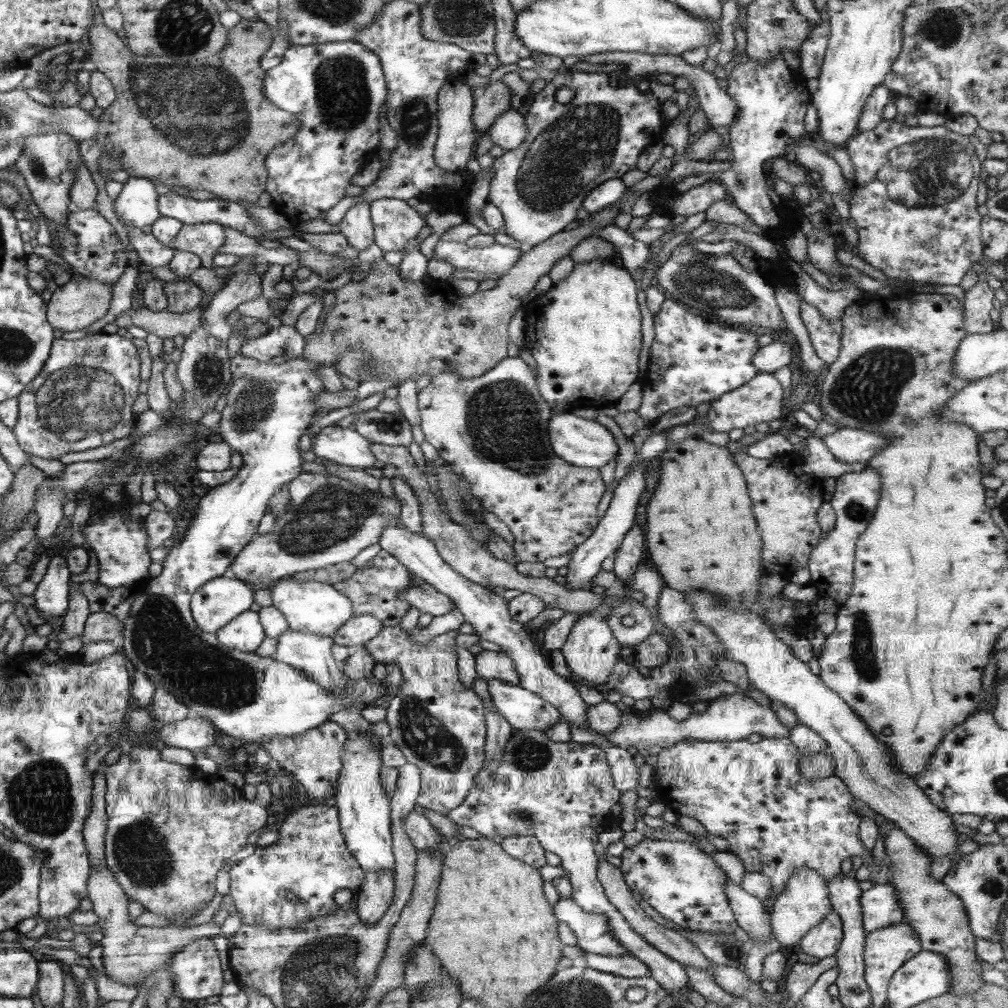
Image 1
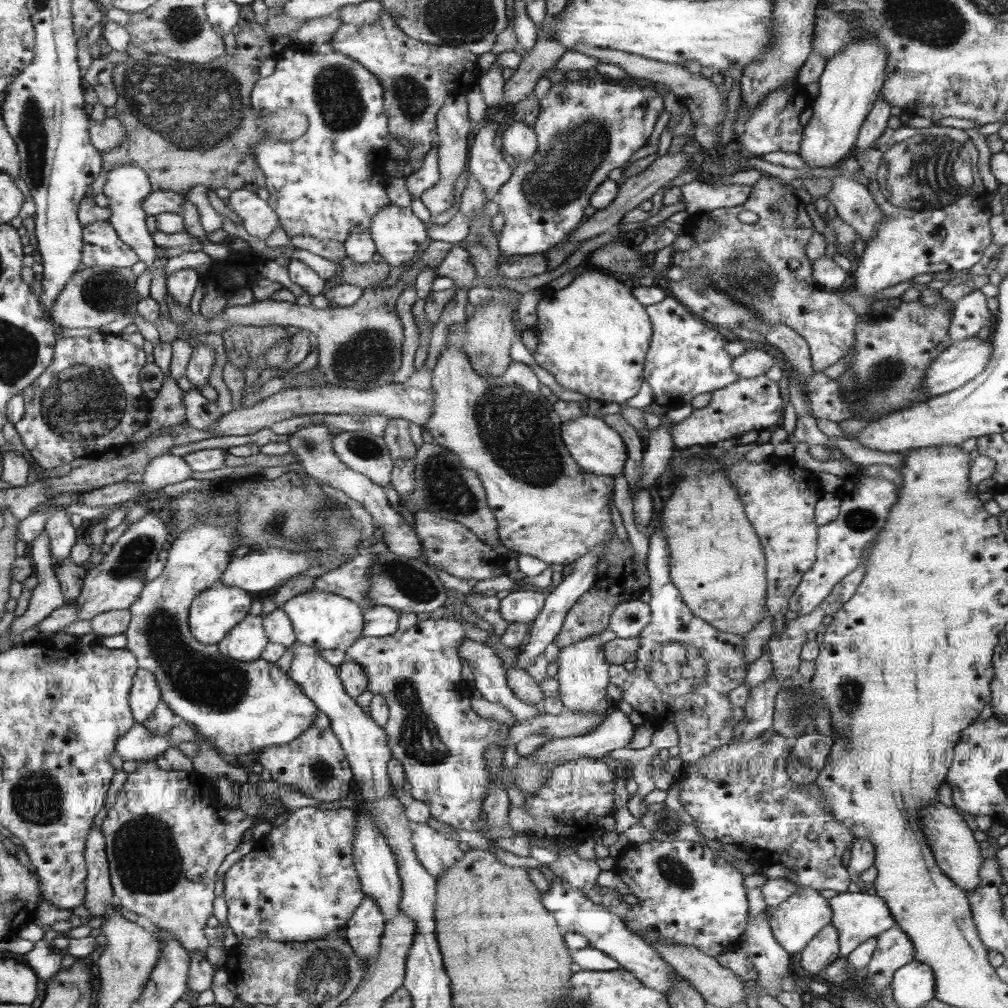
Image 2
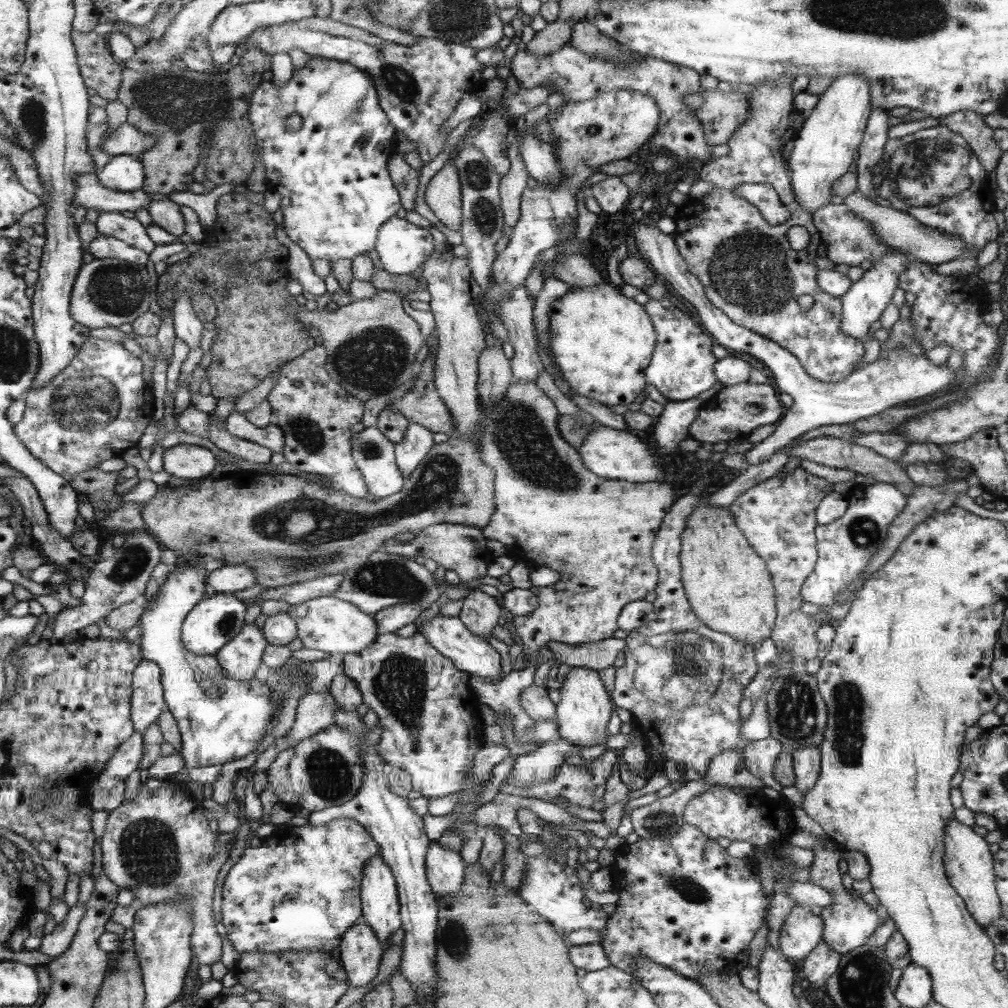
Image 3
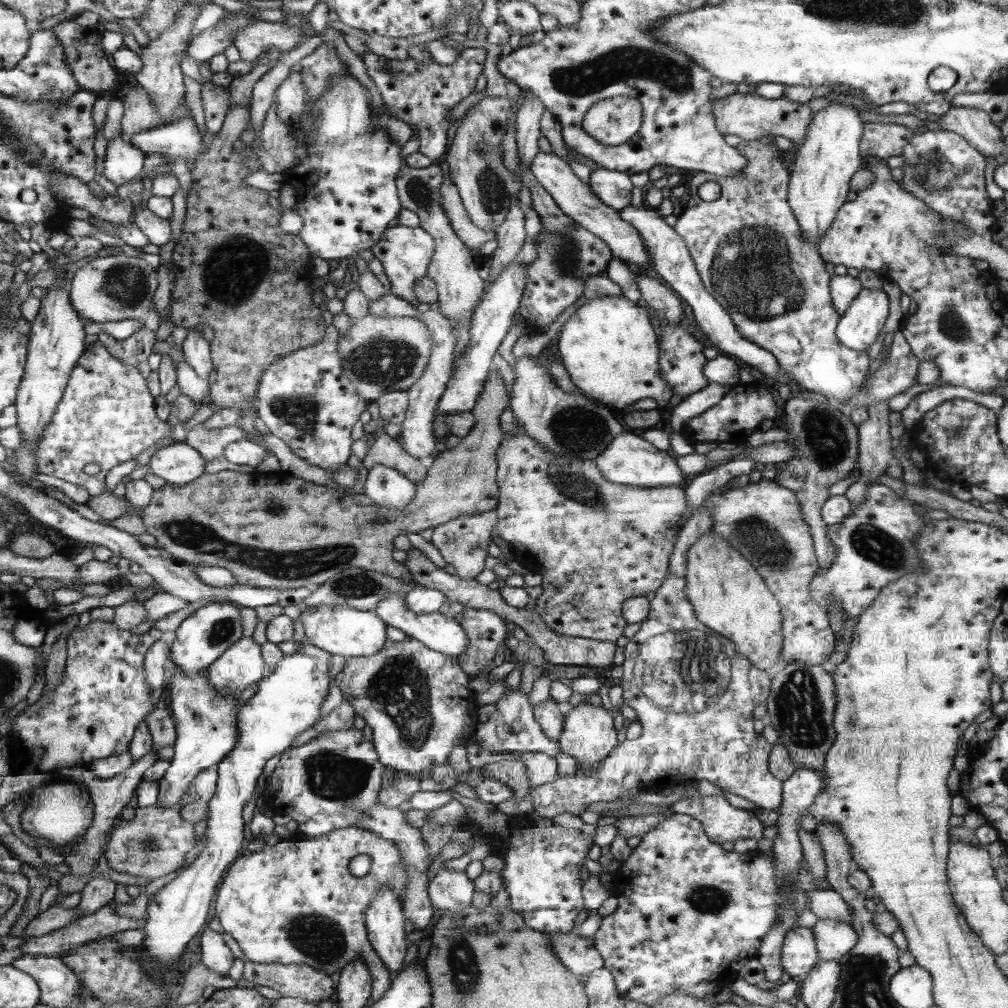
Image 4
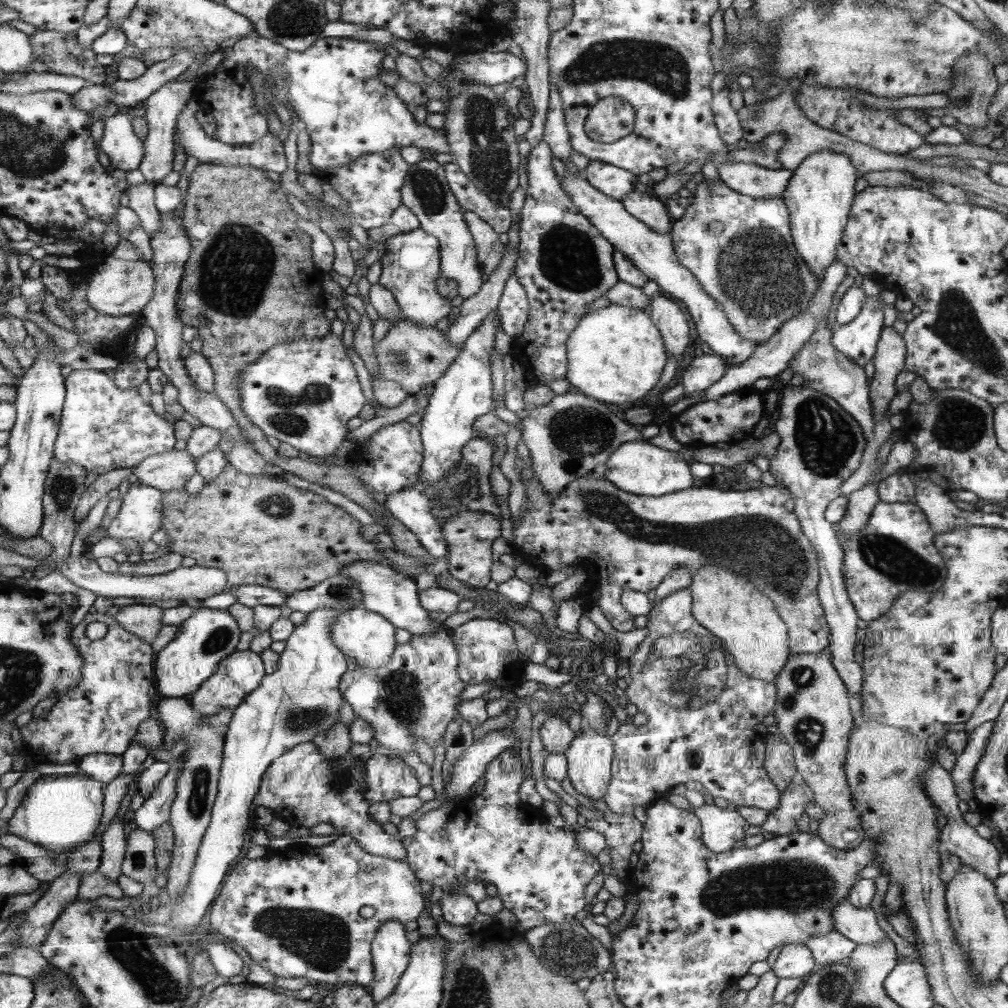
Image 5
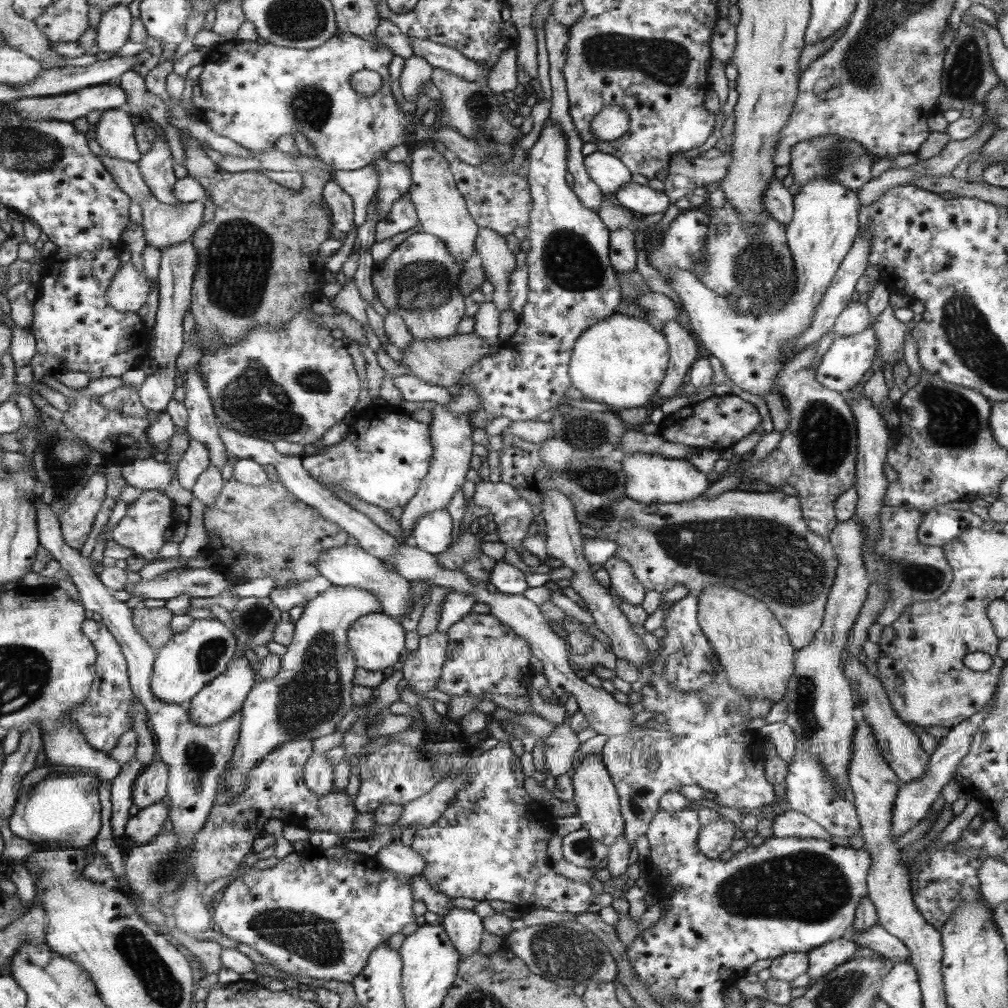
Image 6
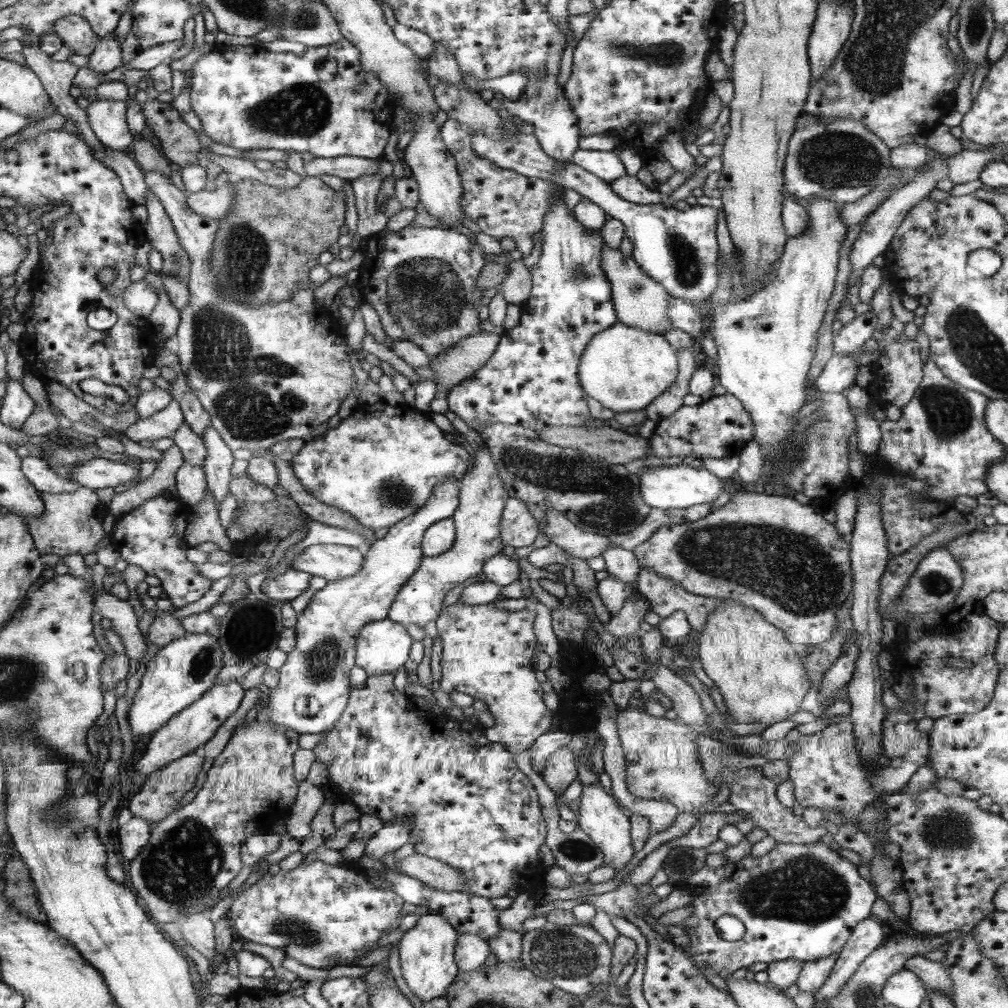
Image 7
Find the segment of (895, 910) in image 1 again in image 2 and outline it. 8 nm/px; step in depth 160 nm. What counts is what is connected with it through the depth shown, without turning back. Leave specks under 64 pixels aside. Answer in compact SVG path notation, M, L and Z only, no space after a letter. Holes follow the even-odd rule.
M855 888L828 899L832 909L832 927L838 931L838 958L847 958L860 944L870 938L876 938L880 933L897 927L896 921L890 913L882 897L876 894L861 892Z

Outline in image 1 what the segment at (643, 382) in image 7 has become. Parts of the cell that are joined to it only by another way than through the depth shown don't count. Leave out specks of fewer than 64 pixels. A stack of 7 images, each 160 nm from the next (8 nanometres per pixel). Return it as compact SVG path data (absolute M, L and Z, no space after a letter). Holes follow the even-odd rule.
M591 260L590 262L577 263L569 277L566 277L556 285L553 284L552 287L549 288L549 291L546 291L538 299L532 301L526 308L526 345L535 358L538 367L537 387L540 389L541 395L545 397L552 409L558 405L568 405L573 406L573 408L576 406L602 408L614 405L620 400L621 396L628 388L640 379L641 373L638 363L642 346L643 334L641 331L641 324L643 316L638 307L636 292L638 292L638 286L636 286L636 282L630 271L622 268L617 262L612 262L610 260Z

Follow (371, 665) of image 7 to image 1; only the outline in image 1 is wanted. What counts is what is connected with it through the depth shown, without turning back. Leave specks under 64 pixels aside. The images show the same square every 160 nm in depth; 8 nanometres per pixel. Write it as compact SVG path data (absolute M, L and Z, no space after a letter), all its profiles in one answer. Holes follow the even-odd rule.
M290 577L277 580L270 590L273 605L284 614L289 629L294 632L312 632L333 638L356 614L352 600L332 584L322 584L316 580L294 580Z

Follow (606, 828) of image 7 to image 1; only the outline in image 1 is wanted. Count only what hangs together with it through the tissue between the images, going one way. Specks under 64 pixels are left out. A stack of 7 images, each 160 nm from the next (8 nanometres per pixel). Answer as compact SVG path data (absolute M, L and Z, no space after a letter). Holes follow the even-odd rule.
M592 614L582 615L571 628L569 637L562 645L560 652L564 655L566 666L570 668L572 676L576 676L581 684L586 686L598 686L608 680L621 646L617 637L613 635L613 629L606 619Z

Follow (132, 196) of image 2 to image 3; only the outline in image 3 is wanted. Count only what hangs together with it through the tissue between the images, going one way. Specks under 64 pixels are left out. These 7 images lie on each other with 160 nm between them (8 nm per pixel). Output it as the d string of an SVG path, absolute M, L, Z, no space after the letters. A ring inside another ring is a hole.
M135 155L113 156L95 175L102 186L118 192L137 191L145 184L144 165ZM102 213L96 220L96 229L104 236L118 237L126 244L150 254L156 247L155 241L136 218L126 218L122 213Z

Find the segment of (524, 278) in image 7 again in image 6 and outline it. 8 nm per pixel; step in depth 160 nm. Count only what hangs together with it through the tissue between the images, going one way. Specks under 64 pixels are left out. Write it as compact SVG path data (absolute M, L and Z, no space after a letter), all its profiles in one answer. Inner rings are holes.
M489 228L479 230L474 248L482 258L481 266L486 271L487 280L495 288L492 302L500 312L508 310L511 305L509 280L516 268L515 254L508 248L505 237Z

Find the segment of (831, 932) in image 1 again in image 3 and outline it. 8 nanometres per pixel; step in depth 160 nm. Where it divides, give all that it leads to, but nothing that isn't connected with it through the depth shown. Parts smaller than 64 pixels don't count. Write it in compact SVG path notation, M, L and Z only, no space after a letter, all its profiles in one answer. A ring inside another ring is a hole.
M820 942L820 945L808 954L802 964L800 973L804 978L804 983L824 990L826 981L836 973L841 958L840 952Z

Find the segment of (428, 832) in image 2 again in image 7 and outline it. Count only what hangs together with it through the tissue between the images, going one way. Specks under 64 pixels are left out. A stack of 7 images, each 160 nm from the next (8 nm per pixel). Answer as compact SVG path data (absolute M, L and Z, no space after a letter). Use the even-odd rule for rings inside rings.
M458 933L456 960L461 972L476 971L484 966L492 948L485 938L470 933Z

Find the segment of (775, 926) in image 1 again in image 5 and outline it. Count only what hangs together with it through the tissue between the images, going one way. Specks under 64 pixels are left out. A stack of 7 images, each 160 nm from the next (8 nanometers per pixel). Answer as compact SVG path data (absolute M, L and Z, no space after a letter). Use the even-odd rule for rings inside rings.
M788 944L782 948L771 970L778 979L803 979L810 976L815 967L812 951L805 944Z

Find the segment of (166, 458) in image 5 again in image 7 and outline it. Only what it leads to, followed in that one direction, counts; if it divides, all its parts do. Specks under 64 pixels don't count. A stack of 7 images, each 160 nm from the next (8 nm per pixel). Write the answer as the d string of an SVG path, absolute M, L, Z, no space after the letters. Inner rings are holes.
M94 458L82 462L68 473L78 486L98 491L98 489L114 489L120 485L132 484L134 479L138 478L139 471L140 466L134 468L106 458Z

